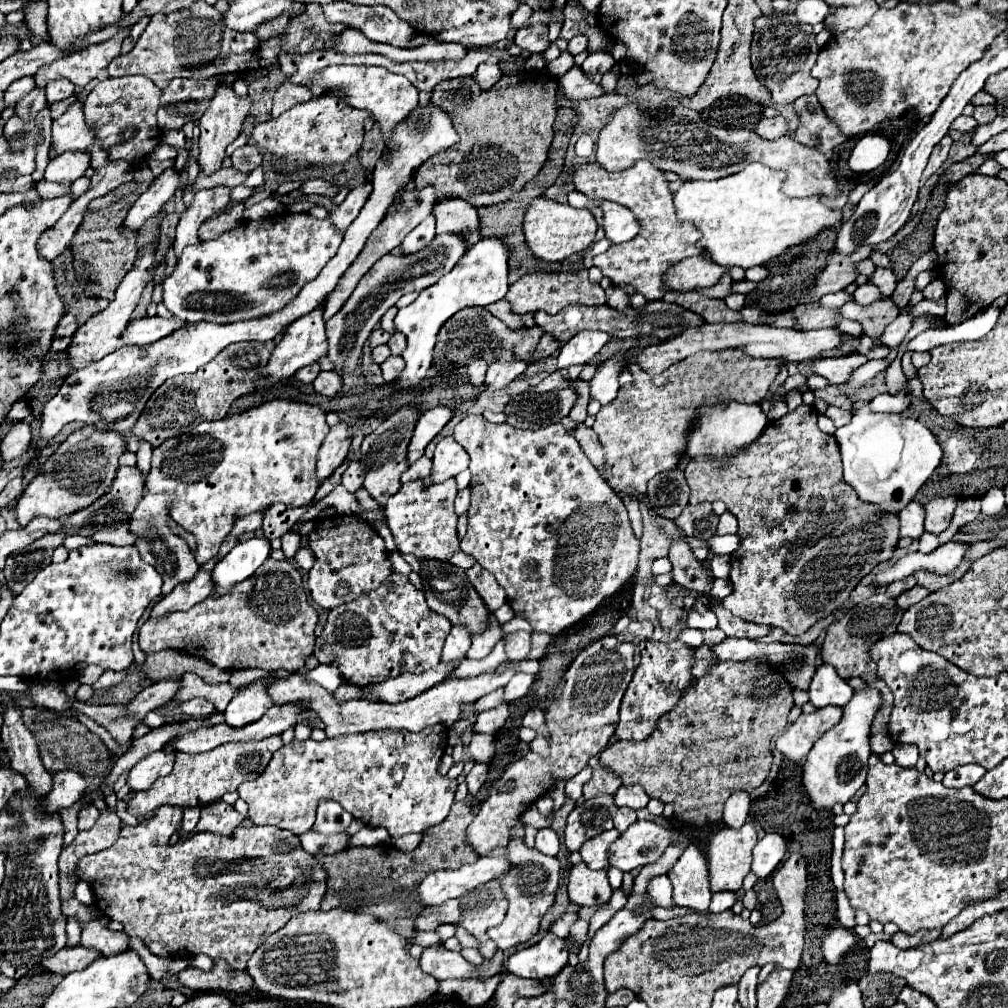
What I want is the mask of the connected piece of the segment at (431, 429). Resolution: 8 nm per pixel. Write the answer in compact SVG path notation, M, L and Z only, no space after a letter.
M434 407L430 411L426 411L416 429L414 429L414 437L410 441L410 449L408 449L408 463L418 461L424 455L426 445L442 431L442 427L454 417L454 411L448 407Z

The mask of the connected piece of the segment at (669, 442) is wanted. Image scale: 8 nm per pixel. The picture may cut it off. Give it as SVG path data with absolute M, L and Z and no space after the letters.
M720 349L720 351L702 351L686 357L684 361L674 363L674 367L662 371L660 375L642 373L638 367L632 367L634 383L622 385L618 397L604 405L594 421L594 431L600 437L604 449L604 471L602 477L616 493L626 493L628 497L646 497L648 481L662 473L674 471L684 455L688 431L698 417L700 407L728 405L730 401L738 403L758 403L768 397L768 389L778 375L780 365L786 365L786 359L754 359L740 349Z

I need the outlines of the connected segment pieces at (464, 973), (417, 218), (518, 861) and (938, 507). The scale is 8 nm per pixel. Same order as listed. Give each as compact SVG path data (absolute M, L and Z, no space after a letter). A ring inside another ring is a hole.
M442 945L426 947L420 957L420 965L422 965L424 973L430 973L438 981L452 979L452 977L454 979L468 979L470 973L474 971L474 967L470 967L470 963L460 953L448 951Z
M426 185L424 189L406 187L404 191L406 191L406 193L402 195L402 201L400 201L400 203L394 203L394 205L388 209L384 221L382 221L382 223L378 225L378 229L374 229L374 233L368 237L362 253L356 257L356 261L350 265L350 269L342 275L338 287L336 287L336 289L330 293L330 297L326 299L324 321L332 319L332 317L338 313L338 309L342 309L342 305L348 301L348 297L352 295L352 291L354 291L354 287L358 285L358 281L370 271L370 267L372 267L378 259L384 257L386 253L390 253L392 249L396 249L396 247L404 241L404 237L406 237L424 217L428 217L428 215L432 213L432 209L434 209L434 205L436 205L436 191L434 191L432 185Z
M512 839L508 849L508 857L514 863L514 869L510 873L498 877L502 889L506 895L510 895L510 909L504 917L504 921L488 931L488 937L498 943L502 951L530 941L540 927L540 921L548 907L554 903L554 895L558 891L558 873L560 873L560 863L556 857L542 855L536 849L528 849L522 841Z
M938 497L928 501L924 505L924 511L926 511L924 529L928 533L940 535L950 525L954 509L956 509L956 497Z

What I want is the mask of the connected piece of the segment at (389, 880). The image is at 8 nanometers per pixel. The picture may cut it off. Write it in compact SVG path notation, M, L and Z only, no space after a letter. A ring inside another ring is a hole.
M456 801L446 821L442 821L442 825L436 825L434 829L426 829L418 849L410 853L398 851L396 847L350 847L334 855L318 857L330 873L322 909L374 913L382 921L394 925L402 933L402 937L416 937L418 929L414 927L414 919L422 913L422 905L412 905L414 901L410 899L416 899L416 887L422 883L422 879L436 869L458 869L460 865L474 863L478 859L474 849L464 845L464 833L472 819L472 809L466 803ZM398 899L406 901L400 901L398 905Z

